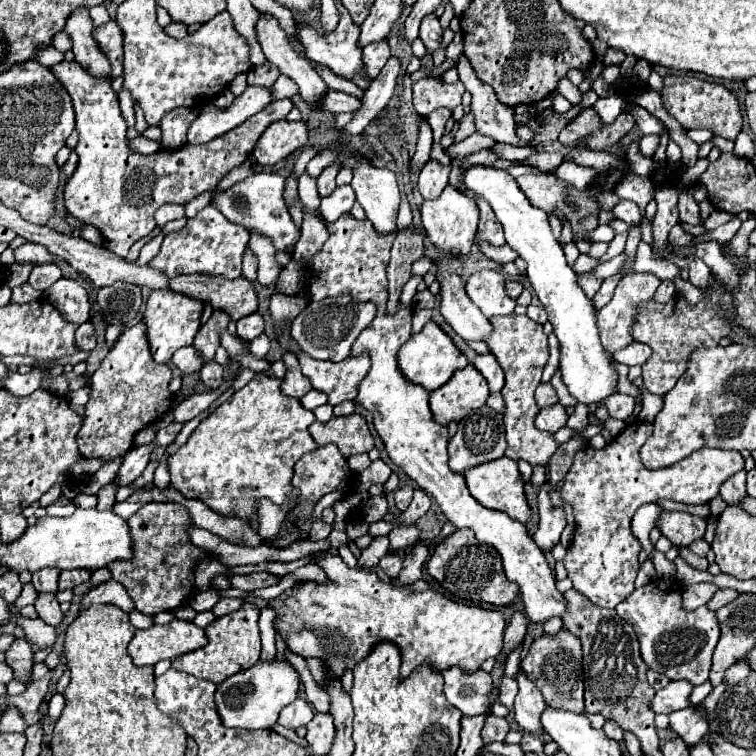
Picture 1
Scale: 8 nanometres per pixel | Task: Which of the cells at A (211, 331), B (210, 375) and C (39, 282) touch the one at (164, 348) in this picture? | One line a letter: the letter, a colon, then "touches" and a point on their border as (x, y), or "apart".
A: touches (195, 335)
B: apart
C: apart

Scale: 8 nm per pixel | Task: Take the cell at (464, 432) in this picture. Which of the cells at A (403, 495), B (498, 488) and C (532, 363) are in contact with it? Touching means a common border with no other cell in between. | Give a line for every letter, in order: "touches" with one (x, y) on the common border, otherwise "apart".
A: apart
B: touches (483, 463)
C: touches (504, 433)

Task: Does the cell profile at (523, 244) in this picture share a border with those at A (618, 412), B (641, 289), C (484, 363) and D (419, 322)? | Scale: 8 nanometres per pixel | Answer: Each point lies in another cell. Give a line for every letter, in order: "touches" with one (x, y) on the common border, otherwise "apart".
A: touches (609, 396)
B: touches (599, 336)
C: apart
D: apart

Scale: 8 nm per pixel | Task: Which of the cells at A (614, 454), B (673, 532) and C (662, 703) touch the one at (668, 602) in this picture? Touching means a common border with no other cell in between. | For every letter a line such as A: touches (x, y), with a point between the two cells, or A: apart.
A: touches (624, 599)
B: apart
C: touches (684, 680)

